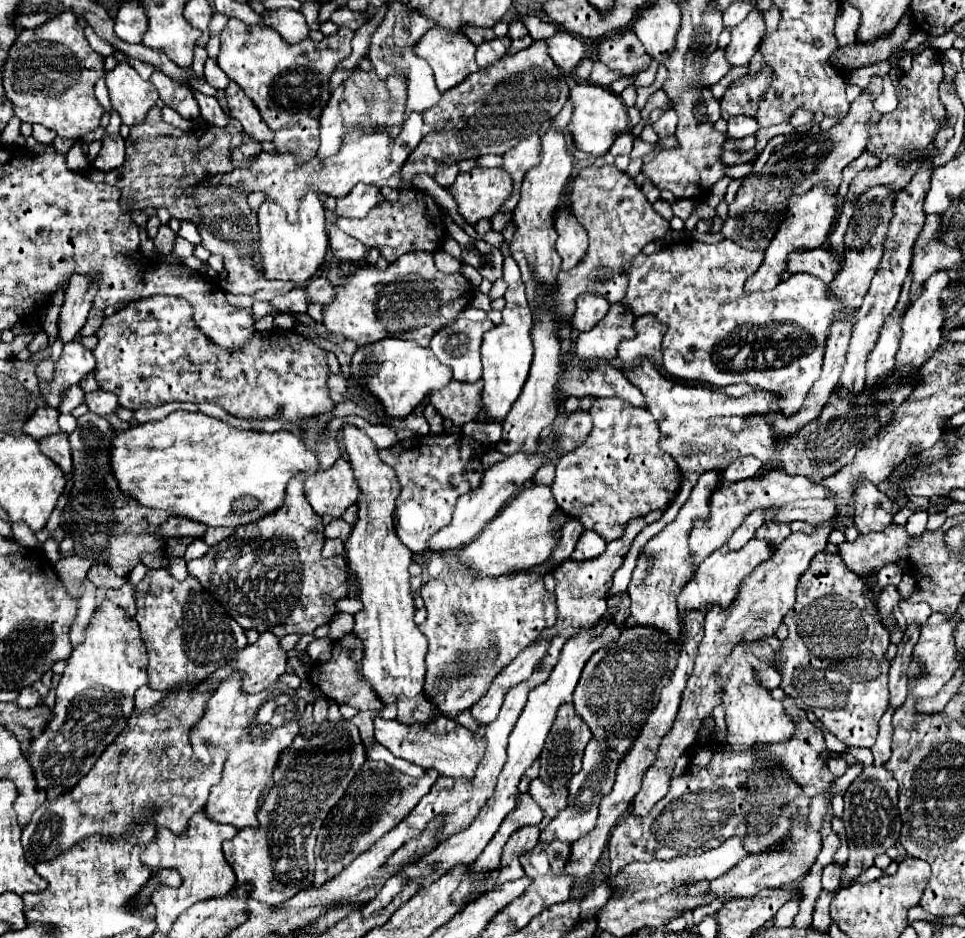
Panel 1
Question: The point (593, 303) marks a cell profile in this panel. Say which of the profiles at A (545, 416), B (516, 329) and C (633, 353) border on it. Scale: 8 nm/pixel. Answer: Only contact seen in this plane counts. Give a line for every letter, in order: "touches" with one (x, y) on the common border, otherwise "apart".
A: touches (583, 293)
B: apart
C: apart

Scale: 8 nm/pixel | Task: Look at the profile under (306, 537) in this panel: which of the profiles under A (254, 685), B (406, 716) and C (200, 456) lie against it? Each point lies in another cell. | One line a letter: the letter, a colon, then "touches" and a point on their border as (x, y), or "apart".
A: touches (272, 633)
B: touches (349, 573)
C: touches (263, 516)

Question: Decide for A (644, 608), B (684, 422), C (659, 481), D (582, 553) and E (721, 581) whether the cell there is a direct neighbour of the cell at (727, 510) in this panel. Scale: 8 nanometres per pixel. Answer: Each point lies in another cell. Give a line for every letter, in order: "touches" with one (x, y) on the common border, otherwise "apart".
A: touches (698, 522)
B: touches (793, 475)
C: apart
D: apart
E: touches (711, 552)

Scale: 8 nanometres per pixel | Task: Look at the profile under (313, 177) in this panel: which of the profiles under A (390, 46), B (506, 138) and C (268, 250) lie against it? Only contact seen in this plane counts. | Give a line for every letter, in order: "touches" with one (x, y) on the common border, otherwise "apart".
A: touches (414, 111)
B: touches (417, 145)
C: touches (297, 205)

